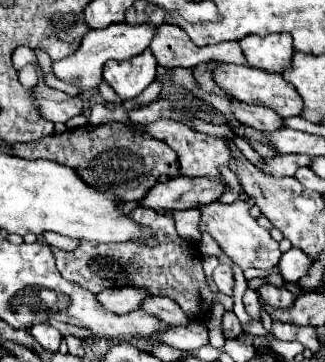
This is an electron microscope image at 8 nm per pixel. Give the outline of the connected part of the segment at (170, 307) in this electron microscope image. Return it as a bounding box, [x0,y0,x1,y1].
[141,297,199,325]

